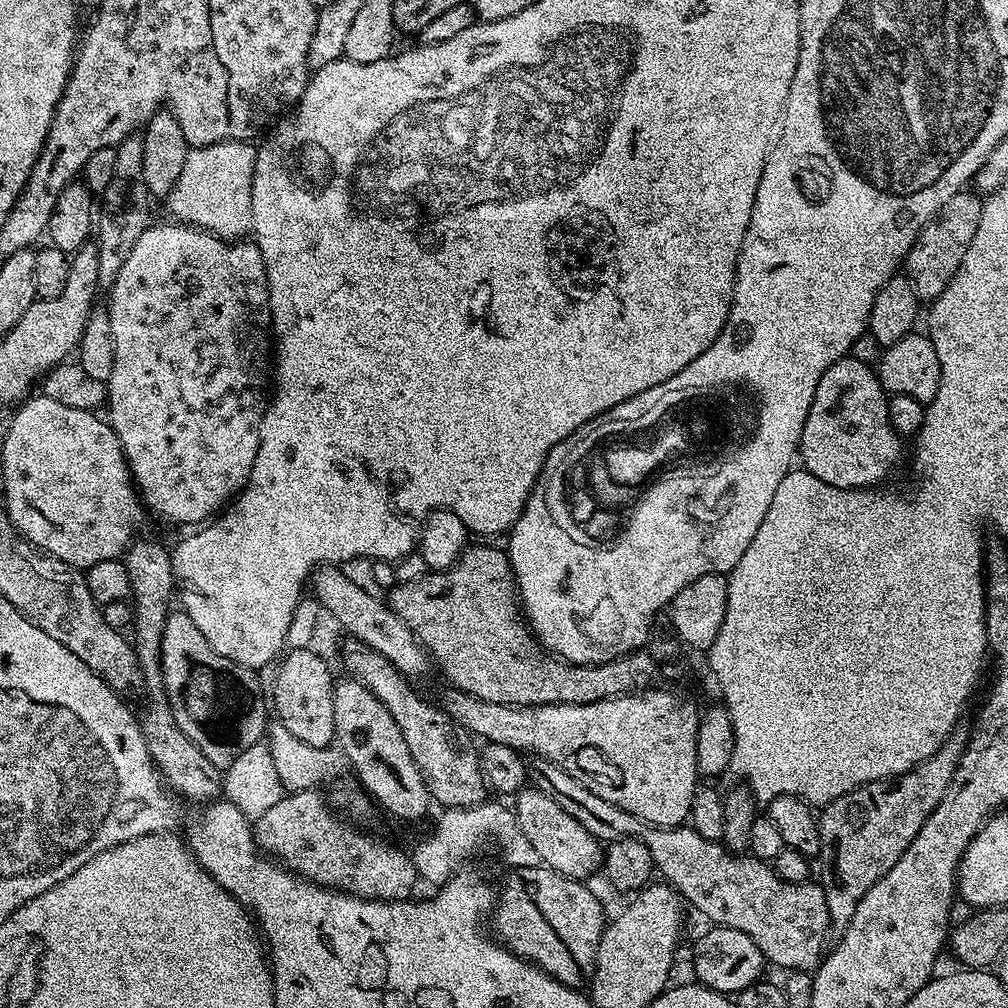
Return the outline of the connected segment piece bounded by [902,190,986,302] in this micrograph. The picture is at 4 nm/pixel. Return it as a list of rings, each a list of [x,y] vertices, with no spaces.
[[[965,190],[954,194],[954,198],[950,198],[950,202],[940,207],[930,222],[926,222],[902,265],[920,301],[934,301],[946,286],[950,286],[950,278],[954,278],[958,266],[962,266],[962,258],[966,258],[966,250],[978,231],[978,221],[982,219],[985,206],[985,201],[975,191]]]

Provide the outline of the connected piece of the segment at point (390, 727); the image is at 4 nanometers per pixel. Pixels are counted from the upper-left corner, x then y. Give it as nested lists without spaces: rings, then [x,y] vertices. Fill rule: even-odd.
[[[351,678],[340,679],[333,685],[332,698],[334,700],[334,740],[337,747],[347,758],[347,763],[357,771],[356,774],[361,782],[360,785],[374,800],[379,800],[383,808],[392,815],[402,820],[418,820],[432,806],[432,799],[425,786],[421,772],[407,749],[406,740],[398,724],[394,722],[382,702],[378,702],[372,692],[366,690],[361,683]]]

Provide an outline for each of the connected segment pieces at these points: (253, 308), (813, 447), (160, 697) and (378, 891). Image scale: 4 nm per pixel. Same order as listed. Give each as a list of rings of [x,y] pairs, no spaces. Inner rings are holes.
[[[156,222],[147,228],[142,238],[138,238],[134,250],[130,250],[130,258],[126,258],[122,270],[118,270],[118,278],[112,283],[112,297],[108,300],[106,311],[110,318],[110,330],[114,334],[114,370],[110,370],[110,378],[106,381],[106,416],[116,432],[124,457],[128,459],[128,469],[132,471],[133,481],[143,503],[172,524],[200,526],[215,517],[247,484],[254,458],[260,449],[260,423],[264,417],[266,393],[270,388],[272,311],[268,305],[266,266],[255,243],[229,243],[212,232],[205,232],[203,228],[171,223]]]
[[[845,358],[834,362],[826,374],[822,374],[822,382],[818,382],[818,390],[814,390],[814,402],[810,402],[810,410],[806,414],[806,426],[802,426],[800,451],[798,460],[803,471],[814,474],[822,482],[839,488],[874,488],[885,483],[884,480],[896,468],[900,460],[900,442],[902,436],[896,432],[888,417],[889,393],[880,385],[879,375],[868,364],[860,360]]]
[[[140,536],[133,539],[122,559],[130,574],[133,590],[133,627],[130,640],[144,679],[143,691],[148,692],[152,699],[144,716],[139,717],[144,741],[148,743],[148,753],[152,755],[152,763],[156,765],[165,785],[177,797],[211,802],[222,792],[221,769],[216,768],[214,762],[210,762],[210,758],[206,758],[206,754],[202,754],[202,750],[198,750],[198,746],[194,746],[194,742],[186,738],[186,734],[182,734],[172,708],[165,699],[164,670],[161,666],[162,634],[170,615],[168,600],[171,596],[173,599],[176,588],[171,551],[150,538]]]
[[[316,790],[284,794],[266,814],[255,820],[252,837],[261,853],[275,858],[288,871],[313,884],[348,892],[361,900],[409,899],[418,885],[411,855],[376,836],[347,828],[319,794]]]

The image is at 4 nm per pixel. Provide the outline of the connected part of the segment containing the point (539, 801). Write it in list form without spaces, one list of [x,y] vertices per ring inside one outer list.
[[[525,786],[515,793],[514,811],[516,821],[530,846],[538,850],[540,864],[545,868],[552,868],[558,874],[570,877],[571,880],[587,881],[602,868],[602,844],[596,840],[584,826],[574,822],[558,802],[546,798],[537,788]]]

